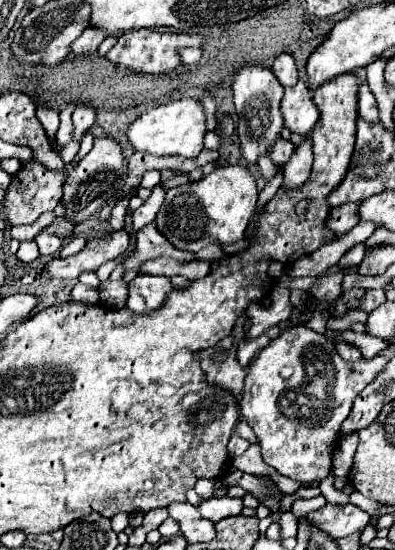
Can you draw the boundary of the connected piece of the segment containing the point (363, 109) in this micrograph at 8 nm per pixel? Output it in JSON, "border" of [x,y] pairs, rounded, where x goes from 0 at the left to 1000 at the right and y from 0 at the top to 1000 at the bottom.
{"border":[[[929,149],[914,153],[909,160],[906,178],[906,205],[914,215],[924,218],[954,218],[959,222],[959,211],[949,207],[949,189],[944,189],[944,171],[939,164],[929,160]]]}

